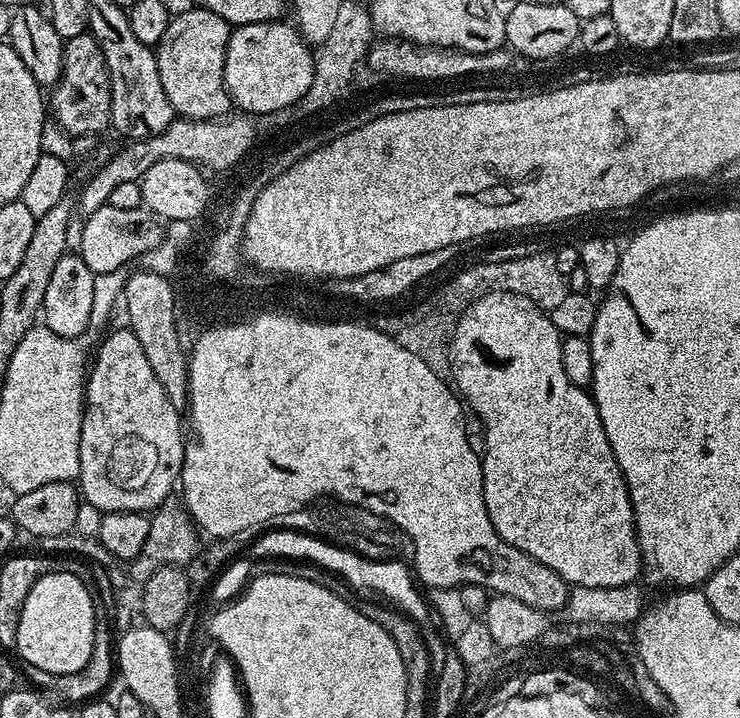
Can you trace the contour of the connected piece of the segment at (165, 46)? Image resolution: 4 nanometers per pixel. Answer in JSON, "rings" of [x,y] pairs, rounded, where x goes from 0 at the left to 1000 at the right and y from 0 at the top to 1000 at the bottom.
{"rings":[[[269,8],[228,26],[224,47],[219,47],[208,71],[219,125],[224,125],[224,136],[230,136],[230,148],[239,163],[286,167],[309,155],[311,135],[303,120],[303,88],[314,40],[315,35],[295,25],[295,19]]]}

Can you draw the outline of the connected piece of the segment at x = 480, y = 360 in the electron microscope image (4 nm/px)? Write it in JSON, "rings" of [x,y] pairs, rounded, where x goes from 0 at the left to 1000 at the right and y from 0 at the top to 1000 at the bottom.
{"rings":[[[659,412],[659,418],[649,418],[632,440],[627,440],[627,451],[622,451],[622,462],[616,462],[616,529],[622,529],[622,540],[632,546],[632,557],[649,568],[649,586],[655,610],[655,627],[649,642],[651,649],[651,671],[654,673],[654,698],[662,716],[662,727],[668,738],[689,760],[700,760],[716,777],[732,783],[732,788],[743,788],[749,799],[754,799],[770,816],[780,819],[834,819],[861,812],[868,802],[865,784],[865,762],[859,748],[857,710],[849,687],[849,673],[843,669],[843,656],[830,638],[830,627],[824,627],[824,616],[819,610],[819,599],[814,593],[814,582],[805,570],[805,560],[791,542],[776,538],[770,526],[765,526],[765,515],[759,515],[759,482],[757,461],[746,446],[735,446],[714,418],[703,418],[703,412]]]}

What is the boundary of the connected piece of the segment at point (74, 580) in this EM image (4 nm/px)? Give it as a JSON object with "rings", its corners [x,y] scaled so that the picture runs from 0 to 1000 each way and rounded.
{"rings":[[[77,794],[54,802],[41,827],[35,827],[19,904],[20,912],[27,912],[39,925],[39,932],[74,942],[111,933],[130,893],[132,848],[124,843],[128,841],[127,833],[101,795],[86,795]]]}

